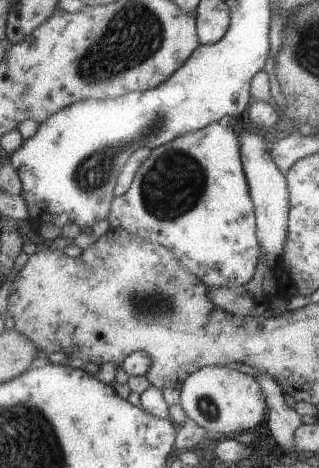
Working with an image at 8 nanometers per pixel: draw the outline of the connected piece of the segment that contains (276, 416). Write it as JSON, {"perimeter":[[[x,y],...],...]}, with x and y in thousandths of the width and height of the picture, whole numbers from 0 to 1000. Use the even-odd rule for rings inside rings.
{"perimeter":[[[806,791],[803,812],[824,827],[828,842],[837,846],[837,868],[843,870],[837,908],[853,932],[856,949],[878,953],[903,966],[934,966],[922,949],[928,919],[947,910],[947,889],[918,872],[897,868],[890,855],[890,827],[846,803],[834,791]]]}

